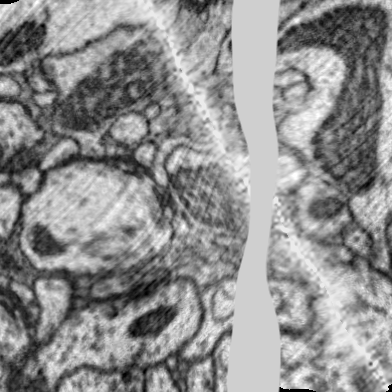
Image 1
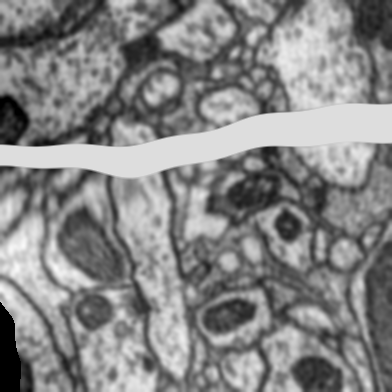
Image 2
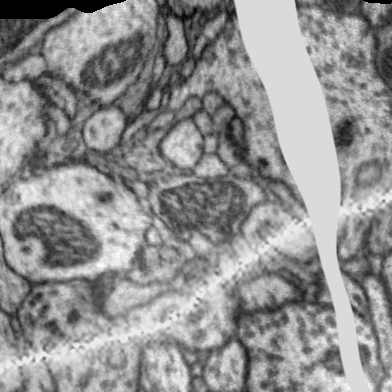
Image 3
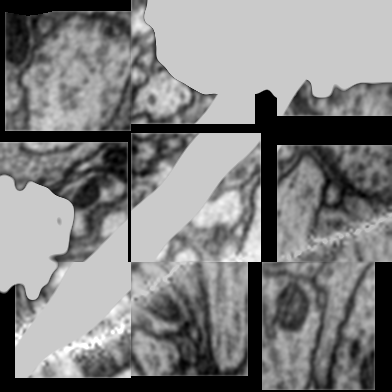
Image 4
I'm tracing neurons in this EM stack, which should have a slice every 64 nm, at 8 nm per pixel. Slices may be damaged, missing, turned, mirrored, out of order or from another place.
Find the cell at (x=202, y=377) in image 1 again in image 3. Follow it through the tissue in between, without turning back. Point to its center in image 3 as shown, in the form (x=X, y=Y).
(x=225, y=369)

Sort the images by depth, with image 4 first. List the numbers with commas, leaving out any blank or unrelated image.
4, 2, 3, 1

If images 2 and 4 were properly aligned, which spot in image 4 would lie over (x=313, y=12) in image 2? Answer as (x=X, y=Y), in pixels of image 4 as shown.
(x=85, y=34)

